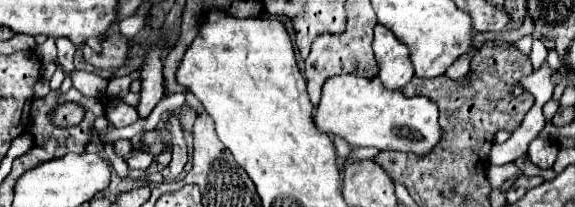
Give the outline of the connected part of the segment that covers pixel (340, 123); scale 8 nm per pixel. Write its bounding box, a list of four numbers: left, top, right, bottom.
[315,76,441,156]

